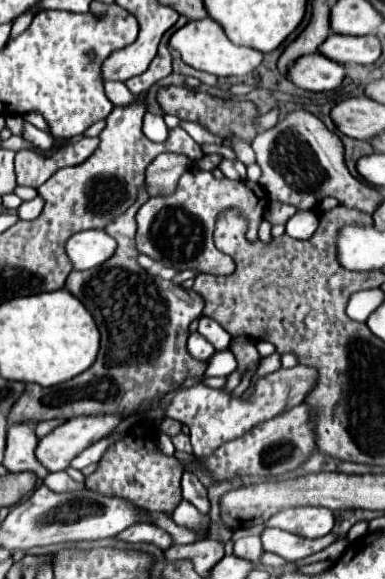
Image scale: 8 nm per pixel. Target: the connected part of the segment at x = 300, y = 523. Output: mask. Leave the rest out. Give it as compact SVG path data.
M323 506L285 508L265 522L265 526L275 526L303 538L321 538L333 530L333 524L335 524L333 510Z

